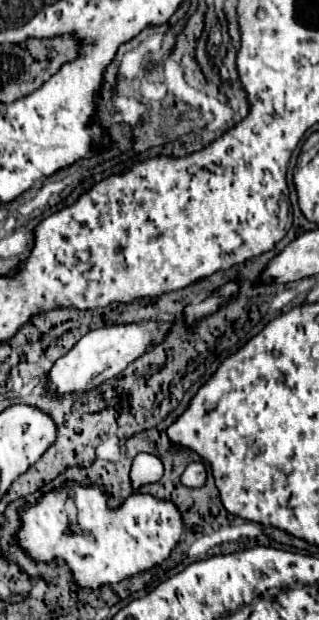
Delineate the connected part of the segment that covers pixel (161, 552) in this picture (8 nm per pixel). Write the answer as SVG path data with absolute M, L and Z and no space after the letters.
M72 483L70 493L46 493L36 505L26 505L20 513L24 527L18 533L18 543L36 561L52 561L54 557L66 559L74 579L80 587L98 589L104 583L118 583L126 577L138 575L146 569L168 559L182 535L182 515L170 501L156 501L150 495L130 495L116 511L108 509L102 487L82 487Z

